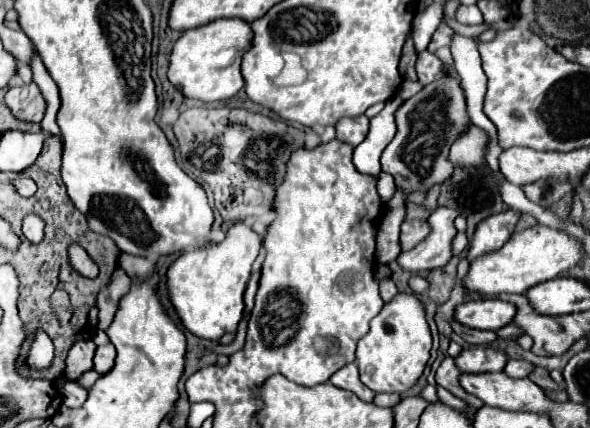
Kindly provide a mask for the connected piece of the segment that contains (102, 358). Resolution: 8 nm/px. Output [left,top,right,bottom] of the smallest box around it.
[94,345,116,375]

